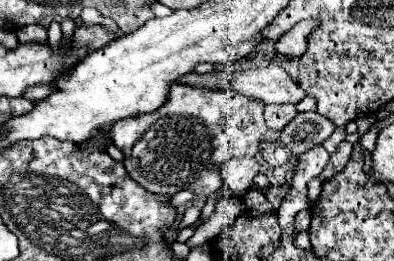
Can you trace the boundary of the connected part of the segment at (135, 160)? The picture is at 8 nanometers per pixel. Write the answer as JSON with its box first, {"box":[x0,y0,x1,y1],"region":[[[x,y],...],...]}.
{"box":[109,84,265,196],"region":[[[173,84],[169,100],[157,112],[113,124],[109,138],[123,152],[129,176],[147,192],[174,195],[184,187],[173,182],[187,182],[187,188],[197,196],[207,196],[223,186],[221,164],[231,156],[255,156],[265,132],[263,102],[235,94],[233,90],[229,92],[227,88],[203,90]]]}

